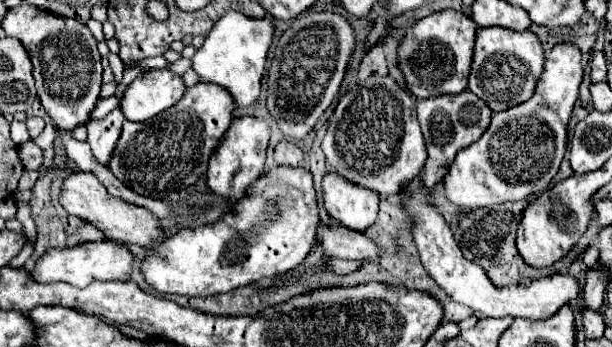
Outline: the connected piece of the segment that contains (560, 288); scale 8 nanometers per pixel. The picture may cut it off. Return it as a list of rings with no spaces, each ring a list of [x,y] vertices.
[[[421,175],[401,191],[401,205],[411,217],[411,231],[413,241],[417,245],[419,257],[427,273],[435,279],[435,283],[457,303],[471,307],[473,311],[487,315],[487,317],[527,317],[527,319],[547,319],[559,307],[573,301],[579,293],[579,285],[569,275],[551,275],[545,279],[537,279],[531,285],[509,285],[509,287],[495,287],[485,275],[485,269],[477,263],[463,257],[459,245],[453,239],[453,231],[445,223],[443,215],[431,203],[431,189],[423,187]]]

